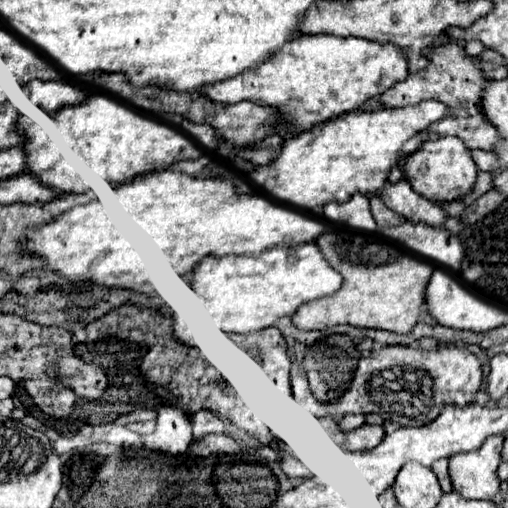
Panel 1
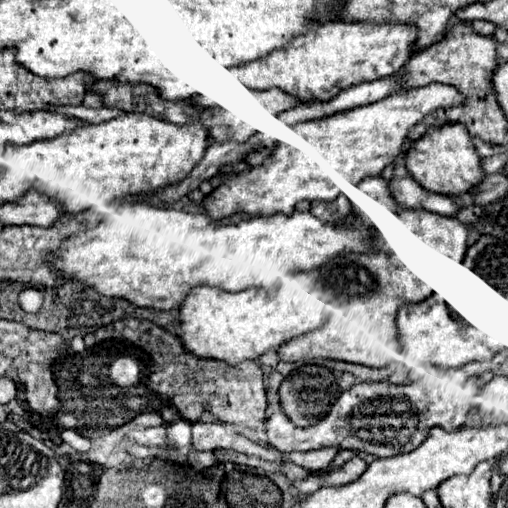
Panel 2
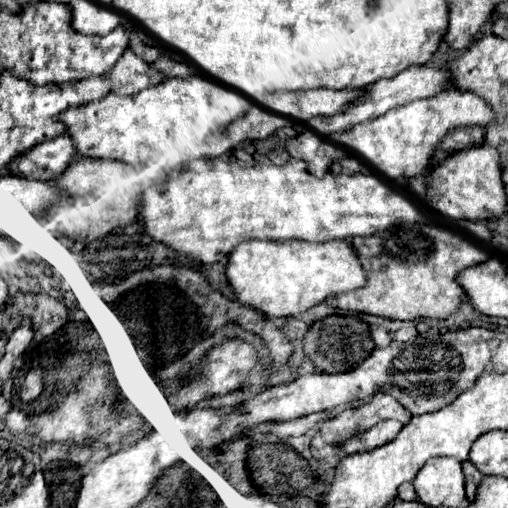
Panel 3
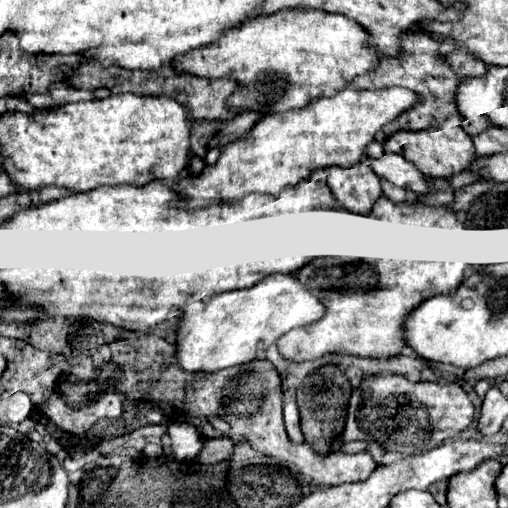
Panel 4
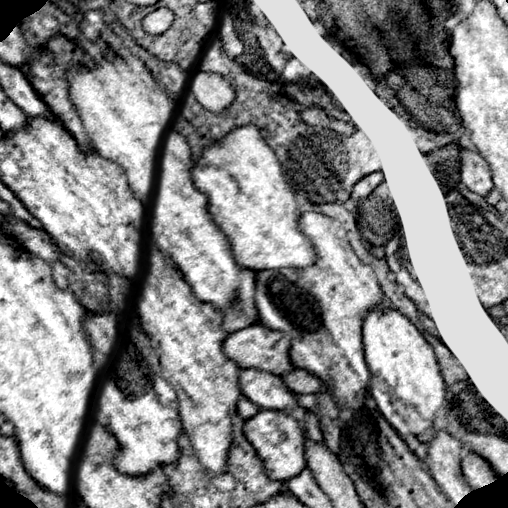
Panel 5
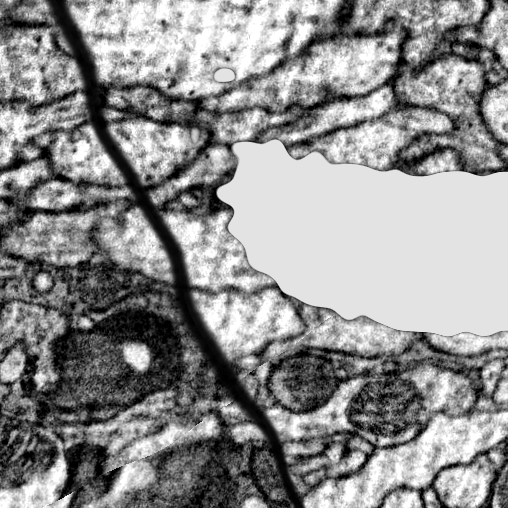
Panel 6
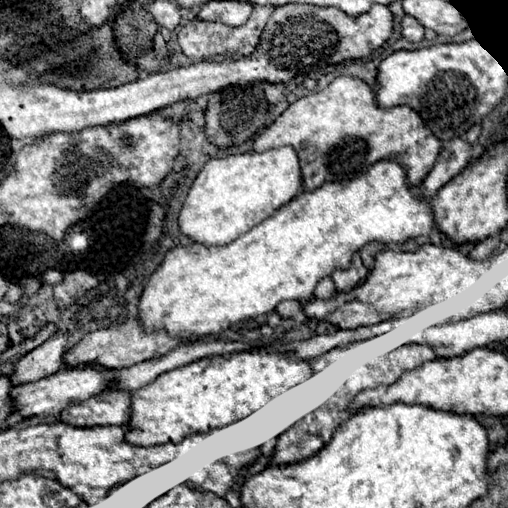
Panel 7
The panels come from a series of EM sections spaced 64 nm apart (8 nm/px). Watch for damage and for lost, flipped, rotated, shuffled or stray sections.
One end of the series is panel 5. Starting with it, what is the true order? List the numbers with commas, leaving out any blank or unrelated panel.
5, 4, 1, 2, 6, 3, 7

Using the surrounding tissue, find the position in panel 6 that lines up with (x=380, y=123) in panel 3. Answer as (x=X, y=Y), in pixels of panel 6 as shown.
(x=353, y=133)

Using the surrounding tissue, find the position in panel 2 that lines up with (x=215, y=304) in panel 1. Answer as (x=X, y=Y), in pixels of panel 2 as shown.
(x=196, y=337)

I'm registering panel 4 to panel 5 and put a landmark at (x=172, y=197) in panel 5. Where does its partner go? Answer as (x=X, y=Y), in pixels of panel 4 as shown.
(x=170, y=287)

